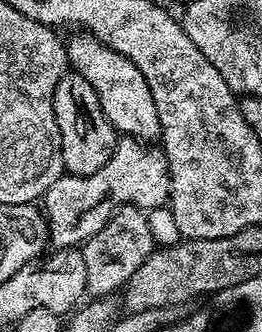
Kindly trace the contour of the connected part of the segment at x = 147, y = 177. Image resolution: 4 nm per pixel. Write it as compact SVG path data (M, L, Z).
M128 137L118 138L117 148L111 153L107 165L103 169L95 169L90 175L70 175L63 173L47 189L43 196L43 214L49 224L49 243L57 249L77 249L87 242L121 207L139 207L142 211L152 212L152 207L165 207L169 201L169 162L165 160L165 152L160 146Z

